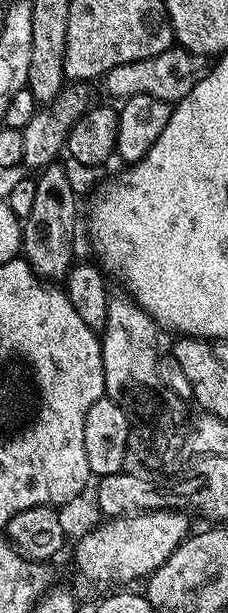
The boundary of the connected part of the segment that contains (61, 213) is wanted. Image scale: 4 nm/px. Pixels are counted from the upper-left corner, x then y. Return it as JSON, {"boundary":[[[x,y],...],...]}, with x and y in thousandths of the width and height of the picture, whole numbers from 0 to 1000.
{"boundary":[[[263,268],[193,272],[154,290],[154,326],[96,364],[92,414],[162,450],[272,458],[320,432],[320,395],[338,372],[338,310]]]}

